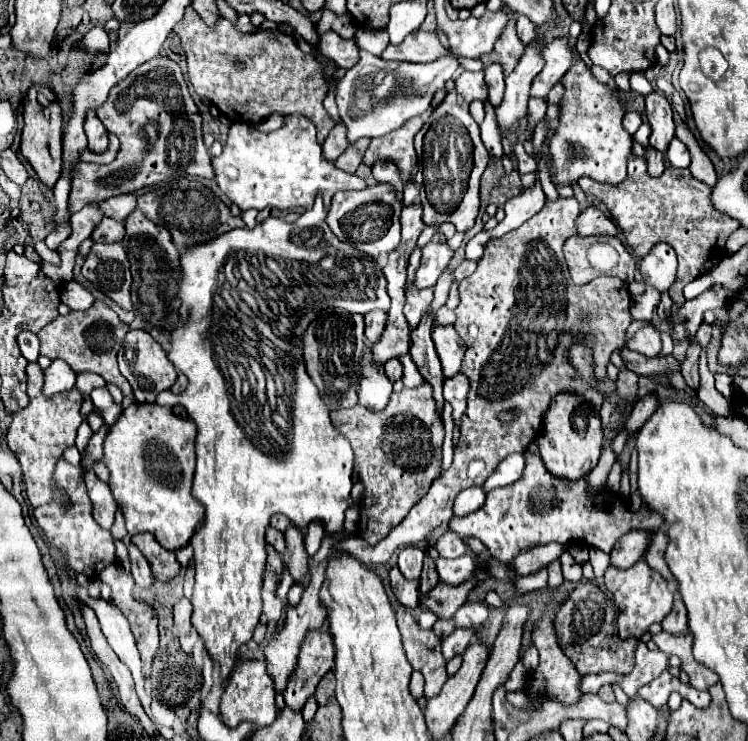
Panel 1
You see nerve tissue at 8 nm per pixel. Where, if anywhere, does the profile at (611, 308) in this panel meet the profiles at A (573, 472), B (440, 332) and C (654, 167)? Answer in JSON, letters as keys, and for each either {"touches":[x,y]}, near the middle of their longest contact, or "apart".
{"A":{"touches":[552,405]},"B":{"touches":[464,343]},"C":"apart"}

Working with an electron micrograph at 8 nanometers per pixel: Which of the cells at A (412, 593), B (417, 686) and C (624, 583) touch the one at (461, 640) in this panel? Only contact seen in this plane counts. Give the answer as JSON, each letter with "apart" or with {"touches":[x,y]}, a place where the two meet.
{"A":"apart","B":"apart","C":"apart"}

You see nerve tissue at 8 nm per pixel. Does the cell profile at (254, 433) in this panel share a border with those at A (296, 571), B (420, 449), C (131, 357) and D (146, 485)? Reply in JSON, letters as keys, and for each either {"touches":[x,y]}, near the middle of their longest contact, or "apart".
{"A":{"touches":[297,528]},"B":{"touches":[344,437]},"C":{"touches":[171,361]},"D":{"touches":[192,479]}}

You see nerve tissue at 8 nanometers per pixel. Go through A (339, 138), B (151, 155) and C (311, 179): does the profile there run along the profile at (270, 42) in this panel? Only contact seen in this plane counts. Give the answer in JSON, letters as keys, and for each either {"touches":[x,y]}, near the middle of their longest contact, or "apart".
{"A":{"touches":[327,134]},"B":{"touches":[186,79]},"C":{"touches":[309,120]}}

